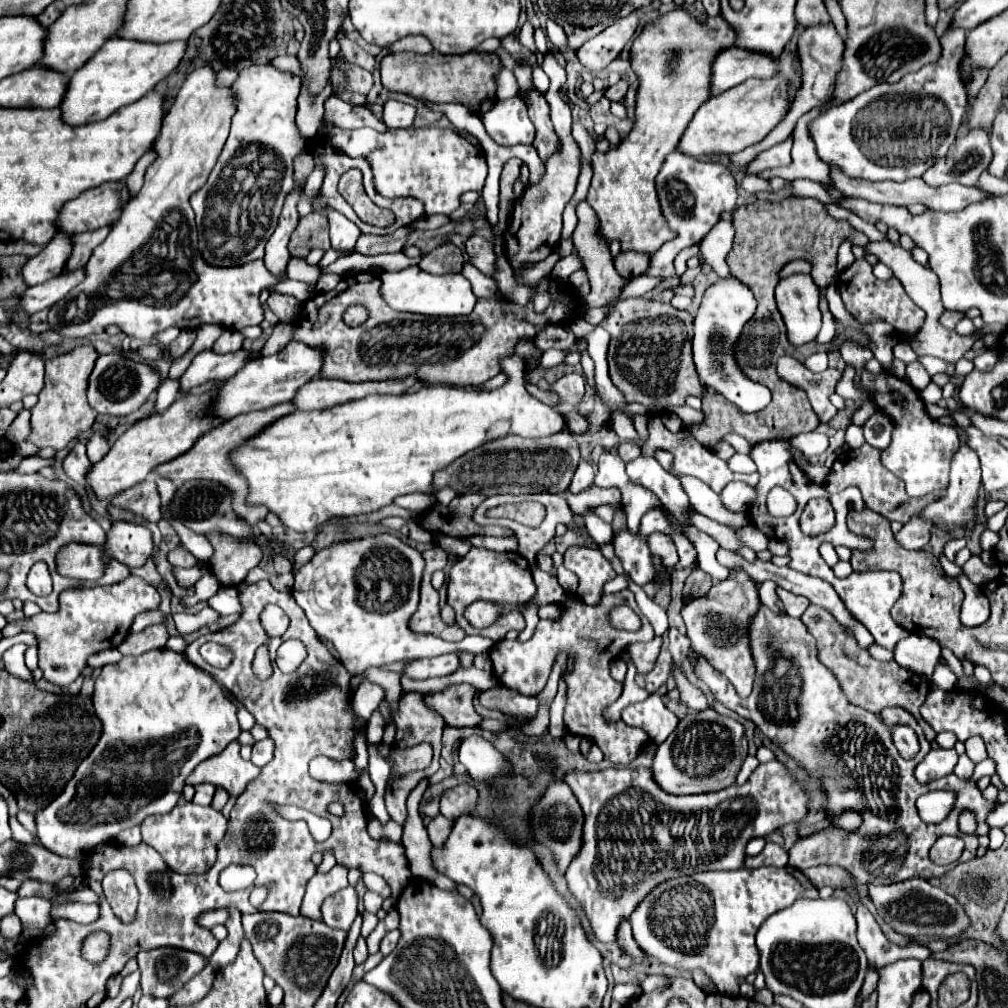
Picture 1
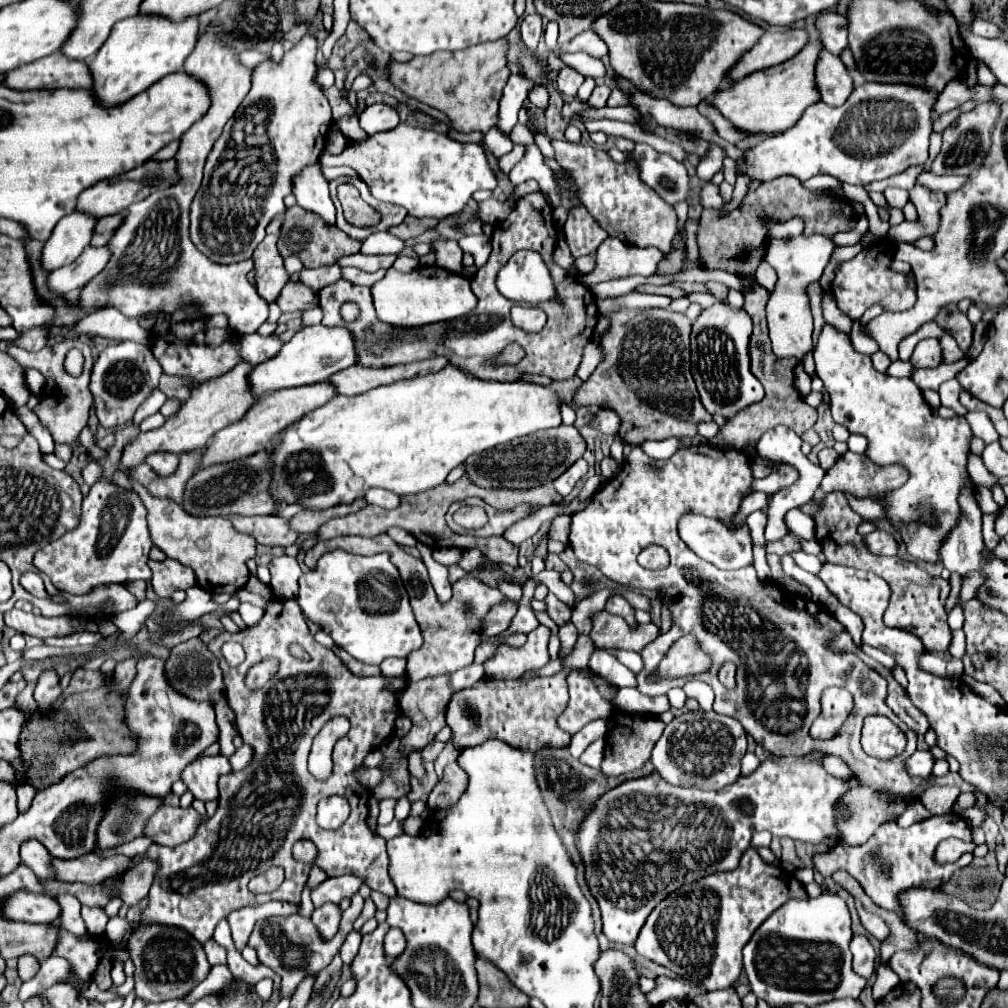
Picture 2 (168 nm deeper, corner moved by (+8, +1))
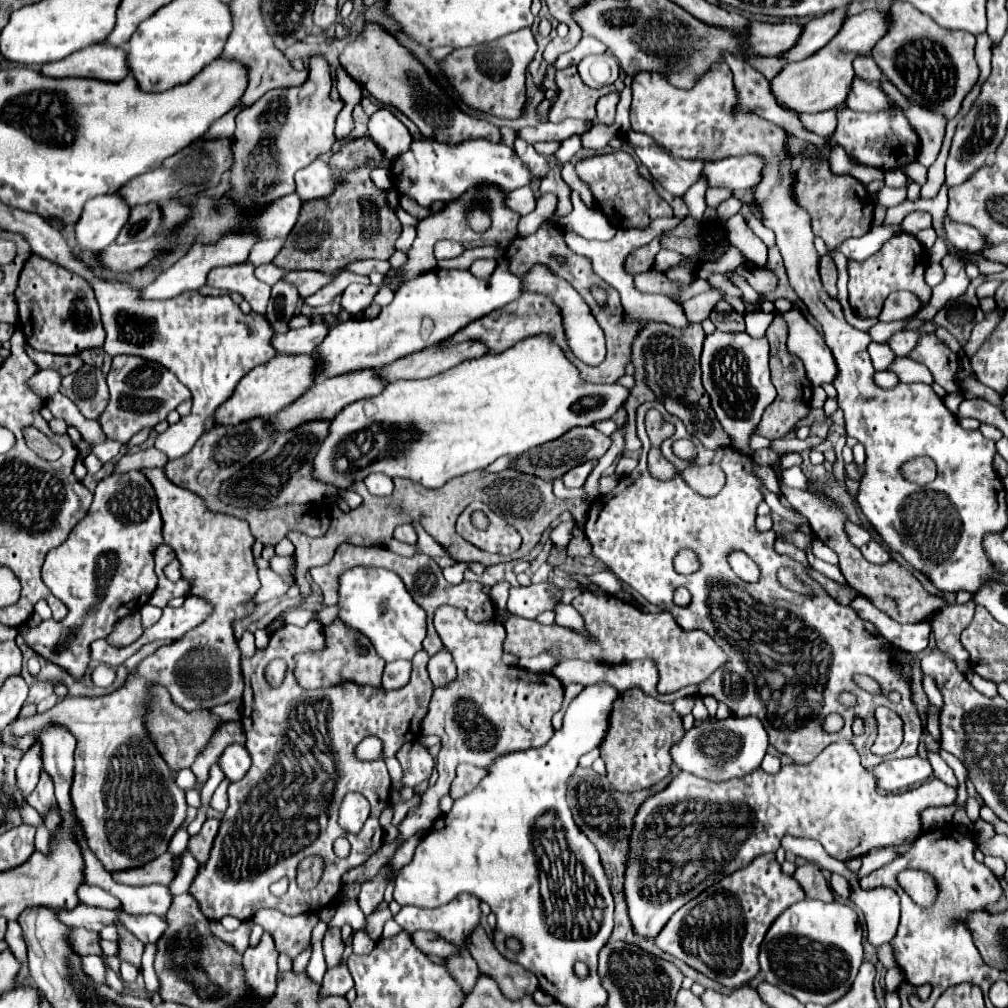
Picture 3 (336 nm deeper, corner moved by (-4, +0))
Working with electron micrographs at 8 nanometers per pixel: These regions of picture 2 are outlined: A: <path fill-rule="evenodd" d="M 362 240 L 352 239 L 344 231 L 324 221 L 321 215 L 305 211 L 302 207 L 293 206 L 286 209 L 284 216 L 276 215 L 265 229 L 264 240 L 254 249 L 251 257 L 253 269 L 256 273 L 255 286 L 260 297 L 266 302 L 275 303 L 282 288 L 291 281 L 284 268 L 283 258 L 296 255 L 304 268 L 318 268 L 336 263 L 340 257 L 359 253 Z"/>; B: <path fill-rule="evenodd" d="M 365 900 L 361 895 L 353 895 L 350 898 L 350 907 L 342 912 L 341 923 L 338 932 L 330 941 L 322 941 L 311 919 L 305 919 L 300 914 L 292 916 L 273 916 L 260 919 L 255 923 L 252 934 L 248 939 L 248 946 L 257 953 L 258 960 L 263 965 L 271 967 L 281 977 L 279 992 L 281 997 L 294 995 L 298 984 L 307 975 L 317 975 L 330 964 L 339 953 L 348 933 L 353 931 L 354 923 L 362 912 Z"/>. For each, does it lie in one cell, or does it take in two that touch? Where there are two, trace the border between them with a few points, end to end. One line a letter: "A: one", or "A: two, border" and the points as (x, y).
A: two, border (283, 216), (280, 234), (276, 241), (277, 251), (283, 257)
B: one

